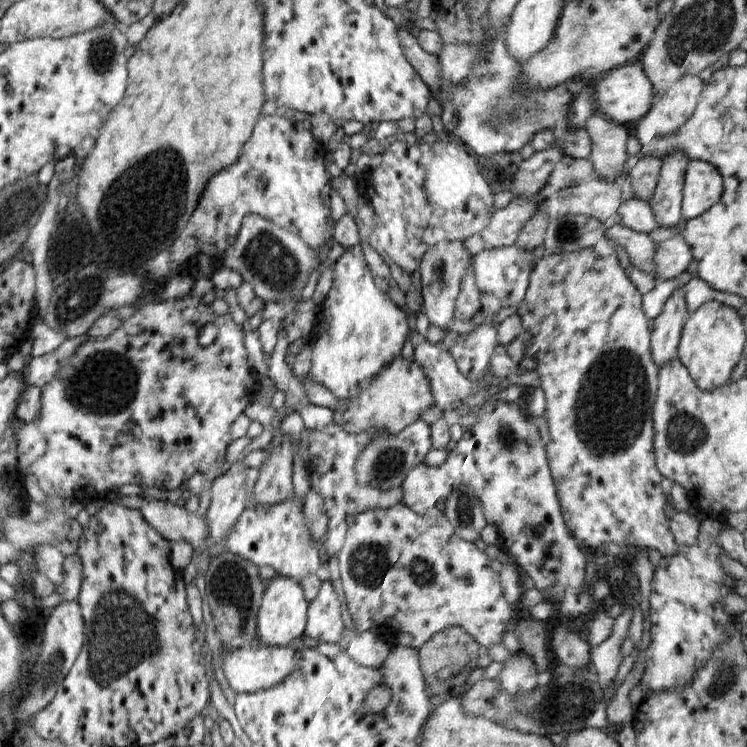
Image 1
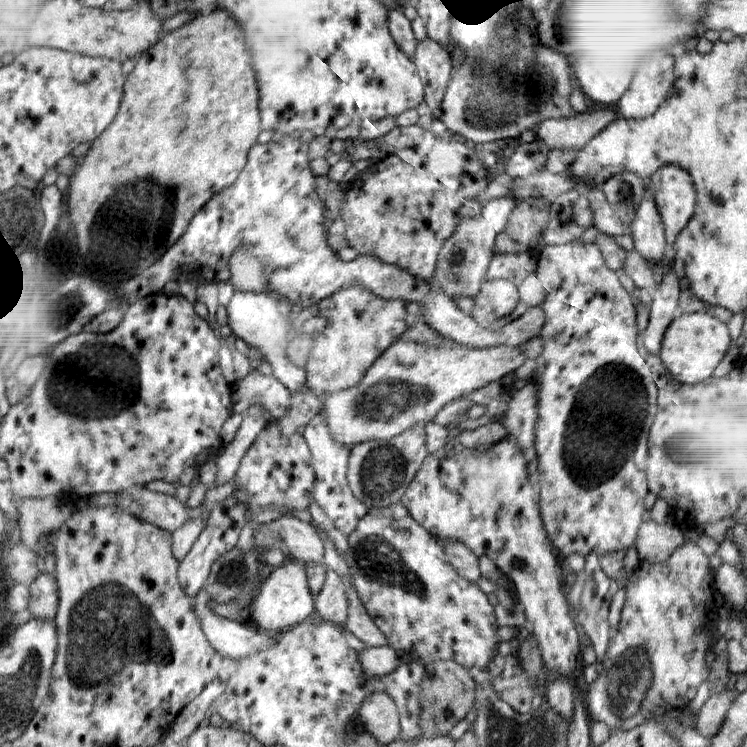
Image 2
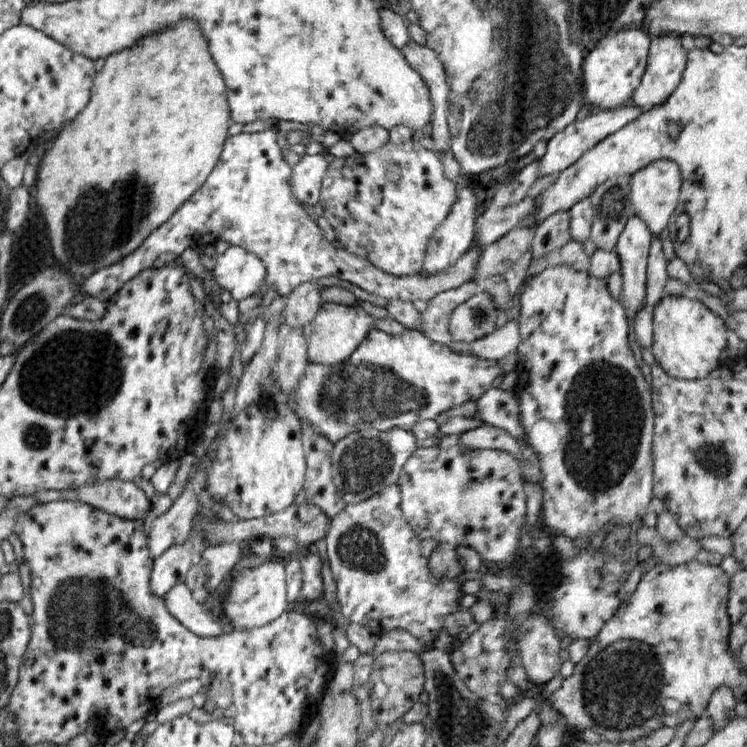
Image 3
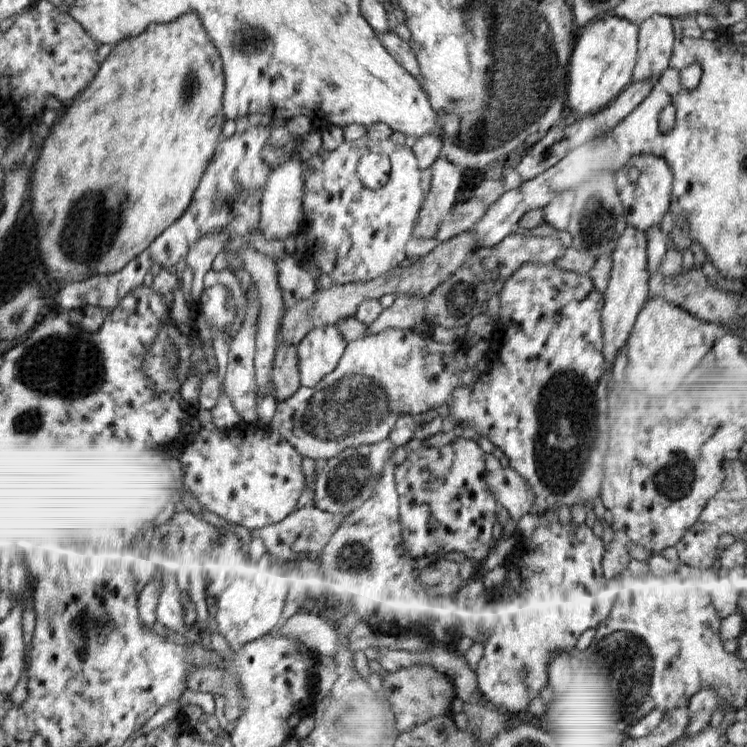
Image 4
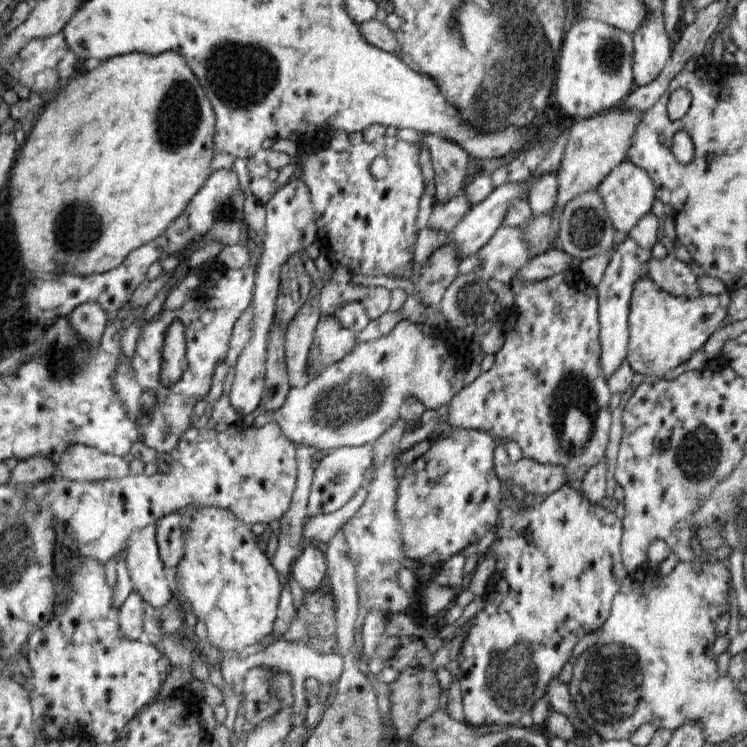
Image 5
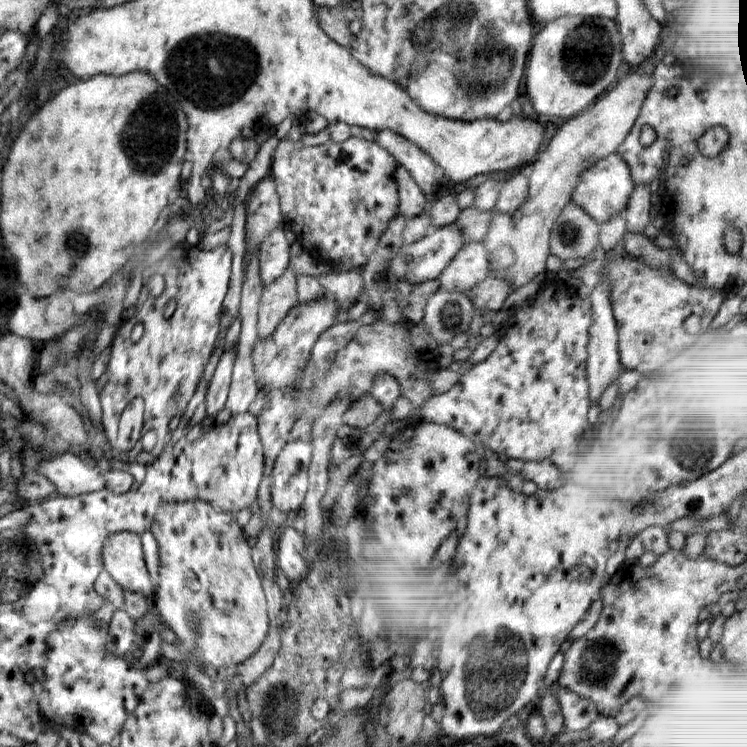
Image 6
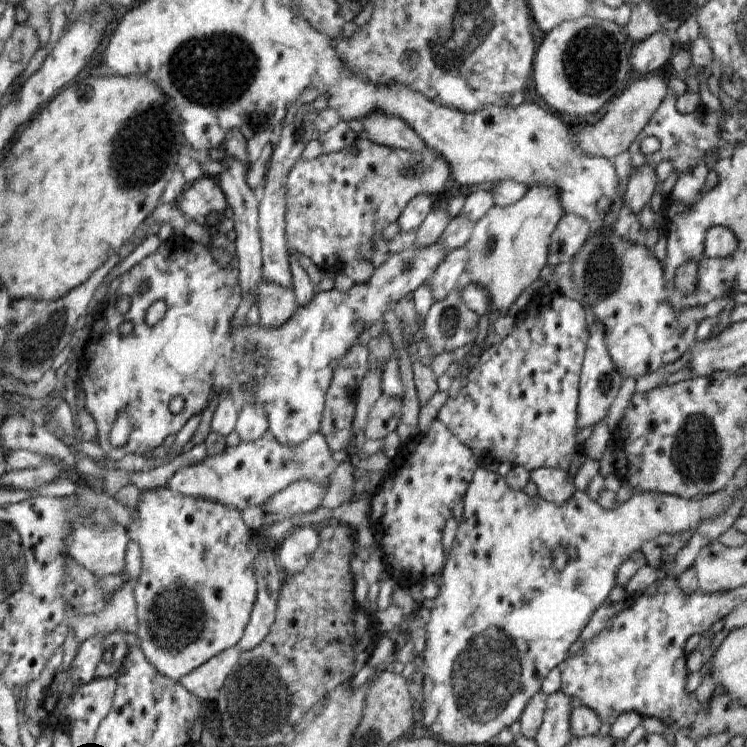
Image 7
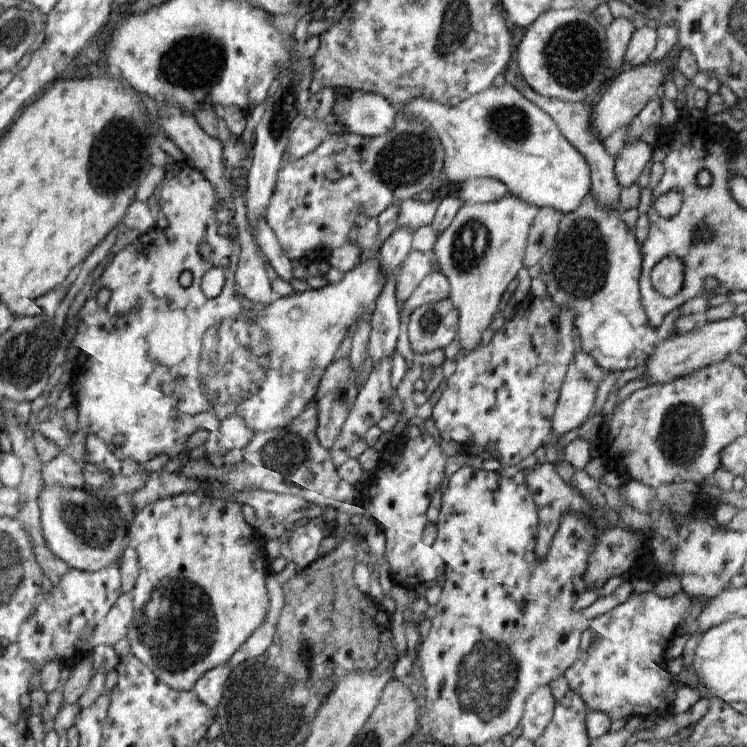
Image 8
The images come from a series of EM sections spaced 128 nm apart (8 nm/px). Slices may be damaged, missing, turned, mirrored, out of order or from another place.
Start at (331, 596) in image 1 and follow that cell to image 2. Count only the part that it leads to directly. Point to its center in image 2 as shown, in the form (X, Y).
(330, 604)

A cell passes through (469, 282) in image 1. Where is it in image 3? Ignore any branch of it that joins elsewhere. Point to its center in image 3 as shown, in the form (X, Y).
(477, 318)

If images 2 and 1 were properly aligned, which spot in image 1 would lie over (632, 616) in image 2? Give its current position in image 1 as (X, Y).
(655, 597)

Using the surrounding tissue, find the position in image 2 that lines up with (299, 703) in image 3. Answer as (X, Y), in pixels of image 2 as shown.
(313, 708)

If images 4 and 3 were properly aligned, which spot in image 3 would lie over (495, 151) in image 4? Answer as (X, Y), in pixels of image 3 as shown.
(501, 153)

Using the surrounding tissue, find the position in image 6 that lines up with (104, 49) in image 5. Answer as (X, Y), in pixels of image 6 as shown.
(82, 65)

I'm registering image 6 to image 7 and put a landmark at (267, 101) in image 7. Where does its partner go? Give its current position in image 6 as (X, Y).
(256, 98)

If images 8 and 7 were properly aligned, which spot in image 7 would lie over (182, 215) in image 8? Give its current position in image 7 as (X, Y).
(192, 221)

